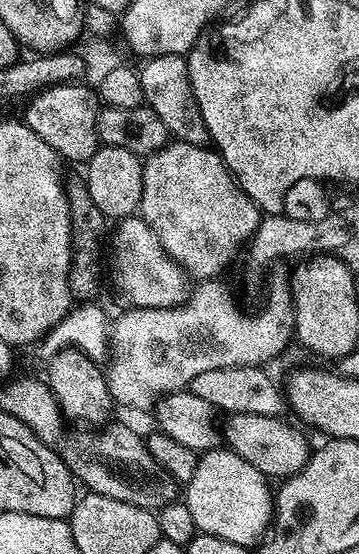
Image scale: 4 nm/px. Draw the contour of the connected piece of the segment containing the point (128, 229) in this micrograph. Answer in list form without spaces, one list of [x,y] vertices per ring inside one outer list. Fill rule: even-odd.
[[[138,215],[122,219],[113,240],[113,282],[126,305],[134,309],[184,305],[191,295],[191,280],[163,248],[150,226]]]

